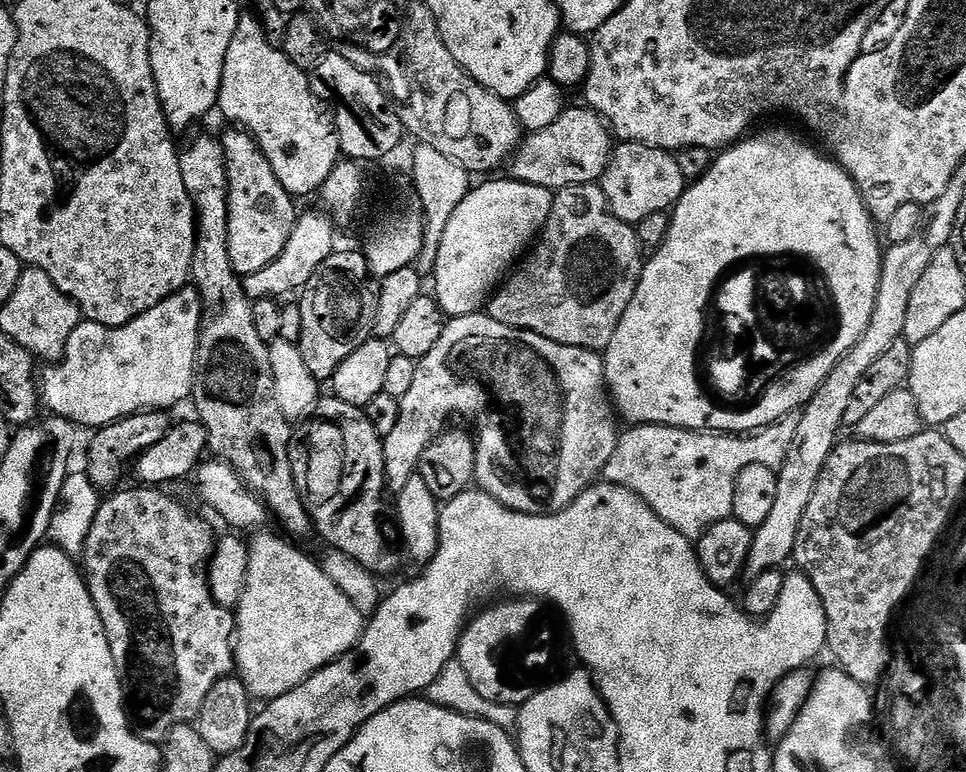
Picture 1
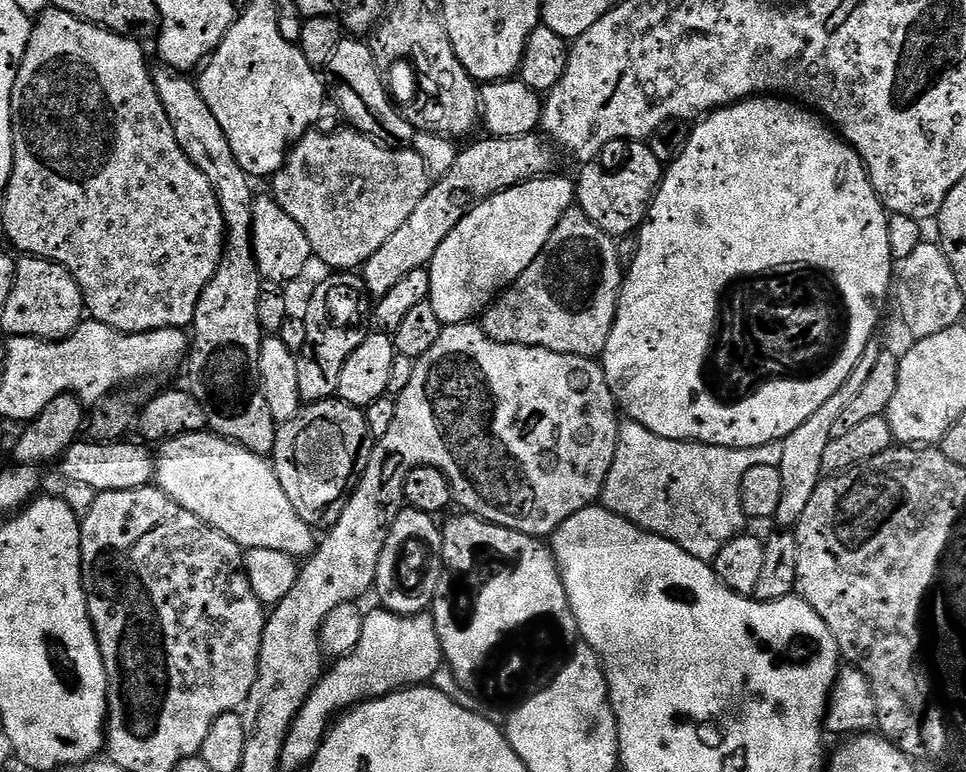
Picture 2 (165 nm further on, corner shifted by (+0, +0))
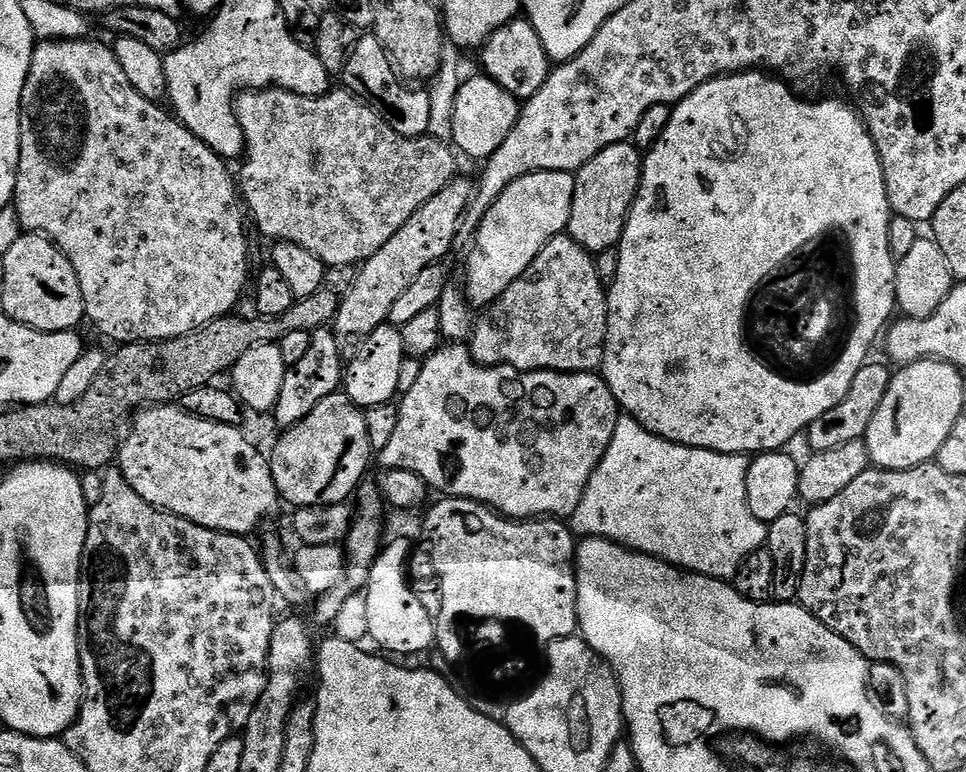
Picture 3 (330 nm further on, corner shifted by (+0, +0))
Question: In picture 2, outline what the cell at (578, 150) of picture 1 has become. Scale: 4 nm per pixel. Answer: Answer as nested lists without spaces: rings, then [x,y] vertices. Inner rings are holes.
[[[543,135],[492,136],[487,139],[457,151],[454,166],[450,166],[450,170],[446,170],[446,174],[429,187],[426,198],[418,202],[410,218],[406,218],[406,223],[383,244],[382,250],[378,250],[378,254],[363,264],[362,275],[369,297],[379,298],[401,278],[406,278],[406,274],[427,268],[434,254],[438,254],[438,246],[446,242],[446,234],[450,234],[450,230],[462,222],[471,208],[494,194],[525,184],[528,180],[539,180],[553,171],[553,145]]]

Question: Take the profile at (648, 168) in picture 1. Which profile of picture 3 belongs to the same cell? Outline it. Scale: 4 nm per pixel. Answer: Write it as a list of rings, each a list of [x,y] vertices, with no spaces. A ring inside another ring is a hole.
[[[632,142],[606,146],[606,150],[594,154],[594,158],[574,174],[574,202],[570,206],[567,236],[593,254],[613,251],[626,230],[643,169],[644,156]]]

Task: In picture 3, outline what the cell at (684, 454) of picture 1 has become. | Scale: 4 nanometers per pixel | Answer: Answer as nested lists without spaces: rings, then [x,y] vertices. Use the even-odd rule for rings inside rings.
[[[621,415],[618,426],[614,426],[614,438],[610,438],[610,446],[606,446],[606,454],[602,462],[598,462],[598,470],[590,478],[586,486],[586,494],[582,494],[582,502],[578,502],[578,510],[570,518],[570,527],[577,537],[587,538],[597,536],[603,540],[612,540],[616,544],[621,544],[624,548],[630,548],[633,552],[641,552],[647,556],[653,556],[659,560],[664,560],[667,564],[673,564],[675,568],[683,568],[685,572],[702,574],[715,580],[725,582],[735,581],[738,570],[754,550],[765,547],[768,543],[768,525],[758,518],[754,518],[754,513],[750,510],[750,502],[746,502],[746,474],[750,460],[748,456],[731,456],[721,452],[711,452],[701,448],[691,448],[670,442],[642,426],[634,417]]]

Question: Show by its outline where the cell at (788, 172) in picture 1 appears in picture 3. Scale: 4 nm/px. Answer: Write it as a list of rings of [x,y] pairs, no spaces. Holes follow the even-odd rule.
[[[749,70],[747,72],[734,72],[731,76],[719,76],[717,80],[711,80],[702,86],[698,86],[698,90],[691,92],[685,100],[681,100],[679,104],[673,107],[672,113],[670,114],[670,120],[666,124],[666,128],[662,130],[661,136],[658,137],[652,148],[650,148],[644,156],[644,169],[642,170],[642,178],[640,179],[640,189],[634,198],[634,206],[628,215],[626,230],[622,234],[622,238],[618,245],[618,251],[620,253],[620,257],[618,258],[618,274],[613,278],[613,280],[611,280],[610,287],[607,289],[608,325],[606,326],[606,342],[604,343],[602,375],[606,383],[610,386],[610,390],[614,394],[614,398],[619,402],[621,409],[623,409],[627,415],[634,417],[634,419],[642,426],[646,426],[646,430],[650,430],[654,434],[658,434],[662,438],[666,438],[675,444],[690,446],[691,448],[701,448],[702,450],[710,450],[711,452],[721,452],[722,454],[730,454],[731,456],[748,456],[749,454],[779,452],[787,449],[789,447],[787,444],[790,443],[791,440],[799,434],[799,432],[801,435],[801,433],[808,429],[815,420],[822,418],[822,414],[826,414],[826,410],[834,410],[834,406],[838,406],[838,402],[842,402],[842,398],[846,398],[846,393],[850,390],[850,386],[854,386],[854,374],[858,374],[858,370],[862,370],[862,366],[869,363],[870,356],[868,356],[868,351],[871,350],[872,343],[874,343],[879,336],[881,339],[882,333],[889,327],[890,321],[893,319],[892,312],[895,313],[897,311],[897,261],[893,260],[892,255],[890,254],[890,238],[888,237],[888,227],[890,226],[894,213],[888,206],[888,195],[886,194],[886,182],[884,181],[882,162],[880,161],[878,150],[872,141],[872,136],[868,133],[868,127],[864,125],[864,121],[860,118],[859,111],[857,111],[851,103],[848,103],[848,105],[843,104],[840,100],[820,100],[817,104],[811,104],[810,101],[804,100],[804,98],[801,98],[799,95],[796,95],[792,100],[788,100],[789,90],[789,85],[785,83],[785,81],[764,70]],[[827,232],[845,232],[845,234],[848,235],[848,244],[852,247],[852,268],[856,271],[856,292],[854,288],[854,323],[852,325],[852,337],[848,339],[848,345],[844,347],[842,354],[834,363],[832,363],[831,368],[829,368],[827,372],[819,373],[815,378],[792,378],[796,380],[787,380],[787,378],[784,377],[787,375],[781,374],[779,371],[773,370],[771,367],[768,369],[767,366],[763,364],[765,361],[761,359],[755,351],[753,351],[750,347],[749,341],[746,339],[746,317],[750,311],[750,301],[756,289],[759,288],[773,272],[777,272],[783,264],[787,264],[788,261],[801,250],[815,245],[812,243],[814,243],[819,236],[826,235]]]

